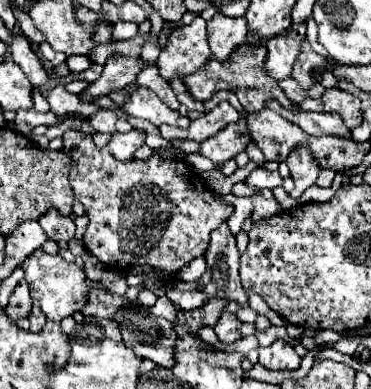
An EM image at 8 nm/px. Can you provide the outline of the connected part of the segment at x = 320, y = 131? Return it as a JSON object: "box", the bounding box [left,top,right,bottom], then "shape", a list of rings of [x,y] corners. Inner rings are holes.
{"box":[269,101,351,139],"shape":[[[269,101],[269,109],[277,111],[279,115],[287,117],[291,123],[299,125],[307,135],[323,137],[323,135],[335,135],[341,139],[351,139],[351,129],[343,125],[343,119],[337,113],[291,113],[285,107],[281,107],[277,101]]]}

